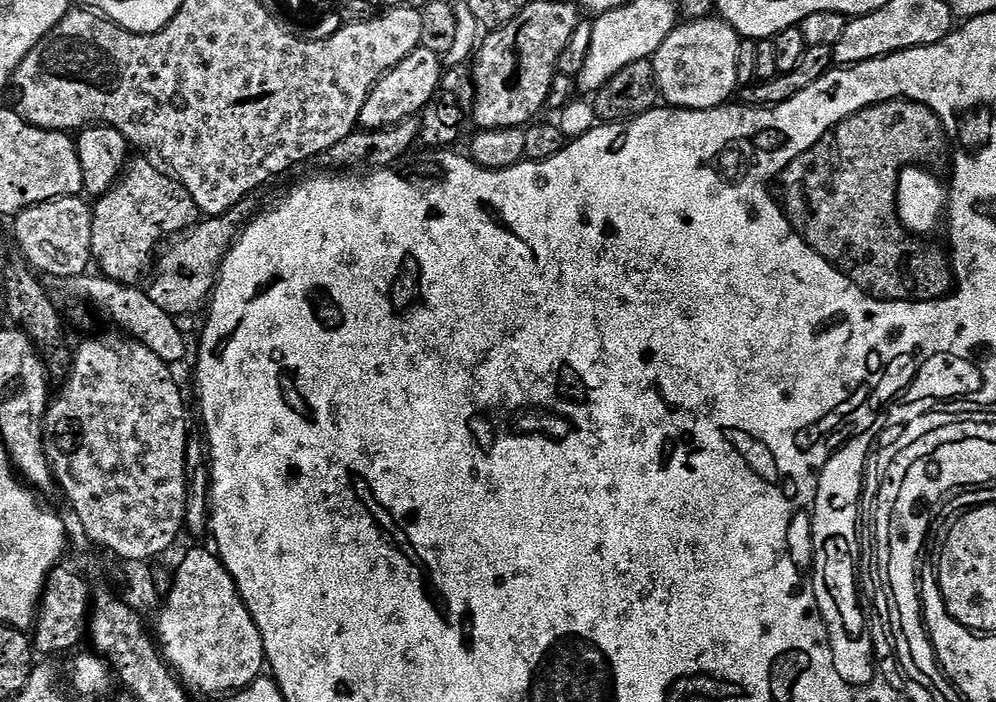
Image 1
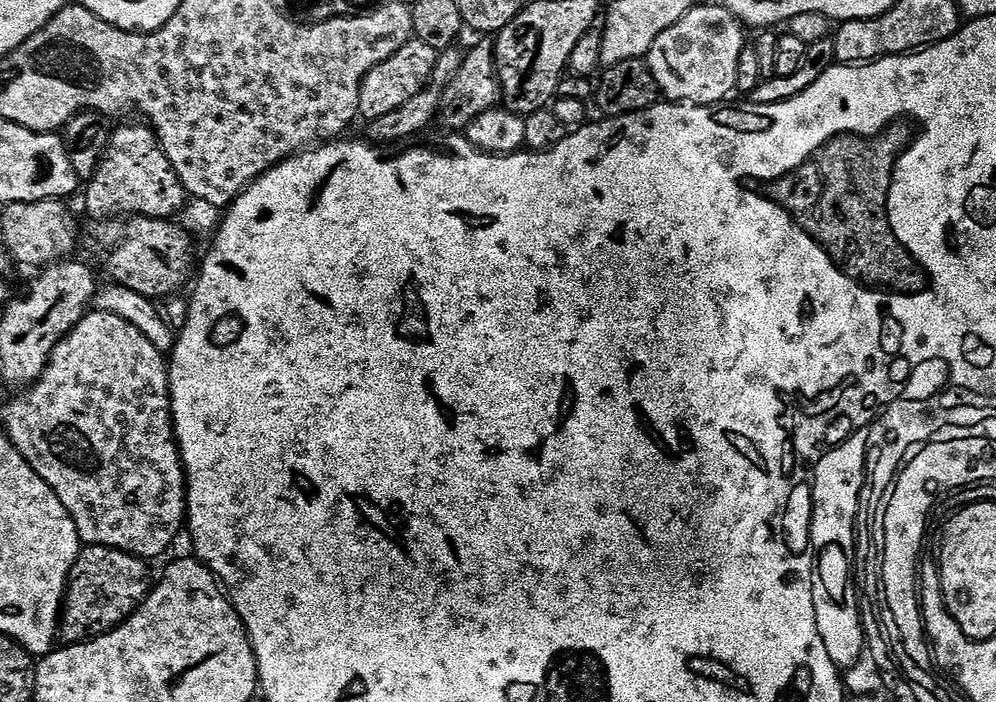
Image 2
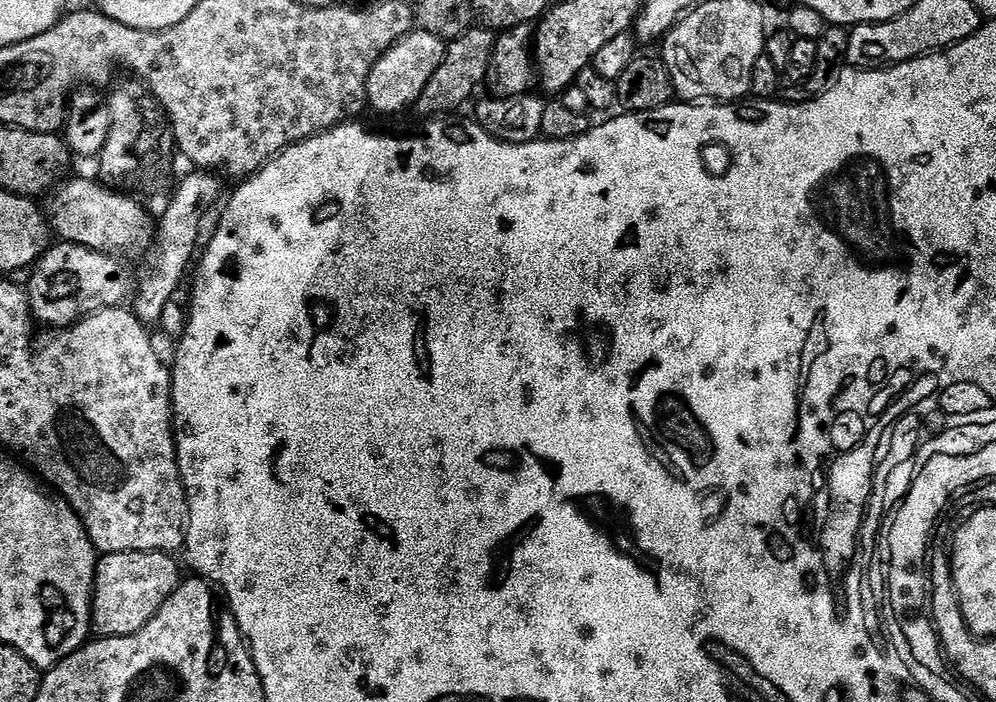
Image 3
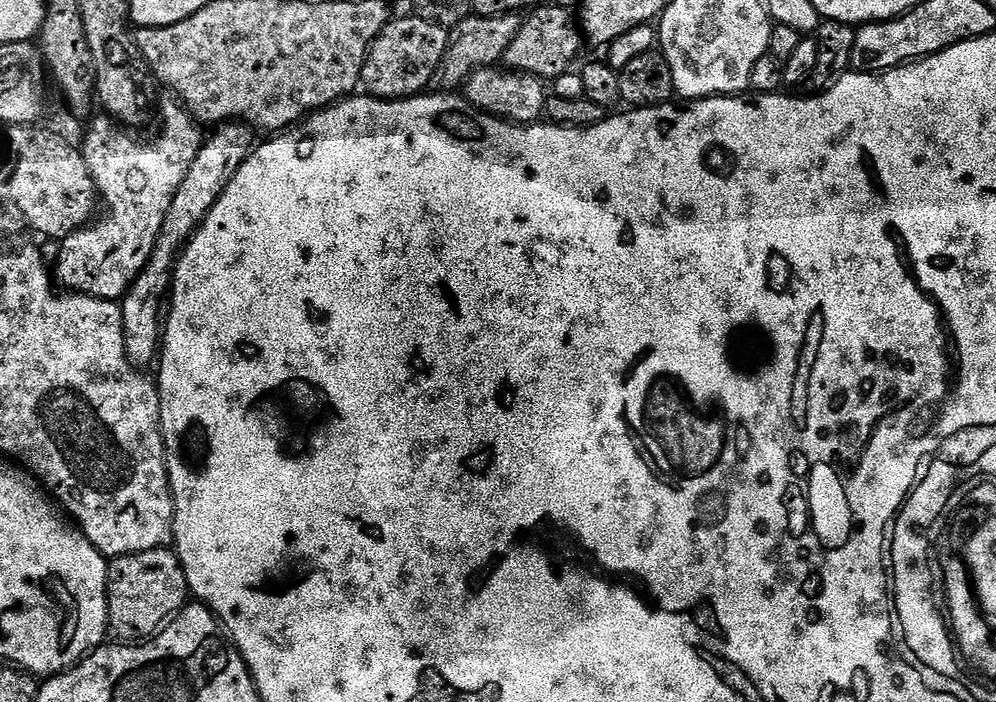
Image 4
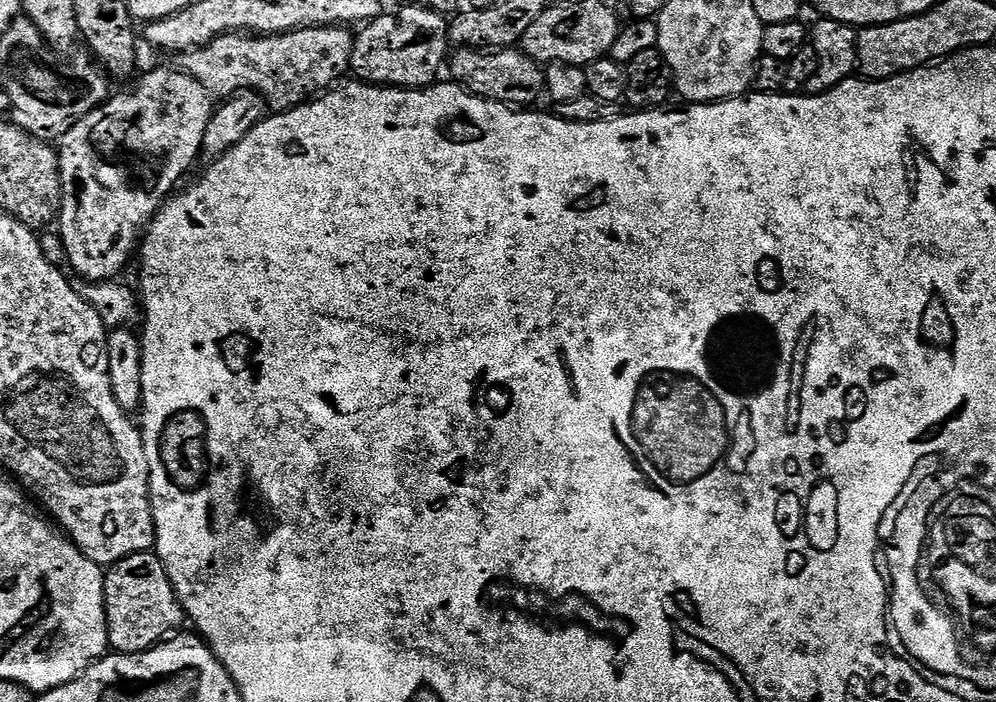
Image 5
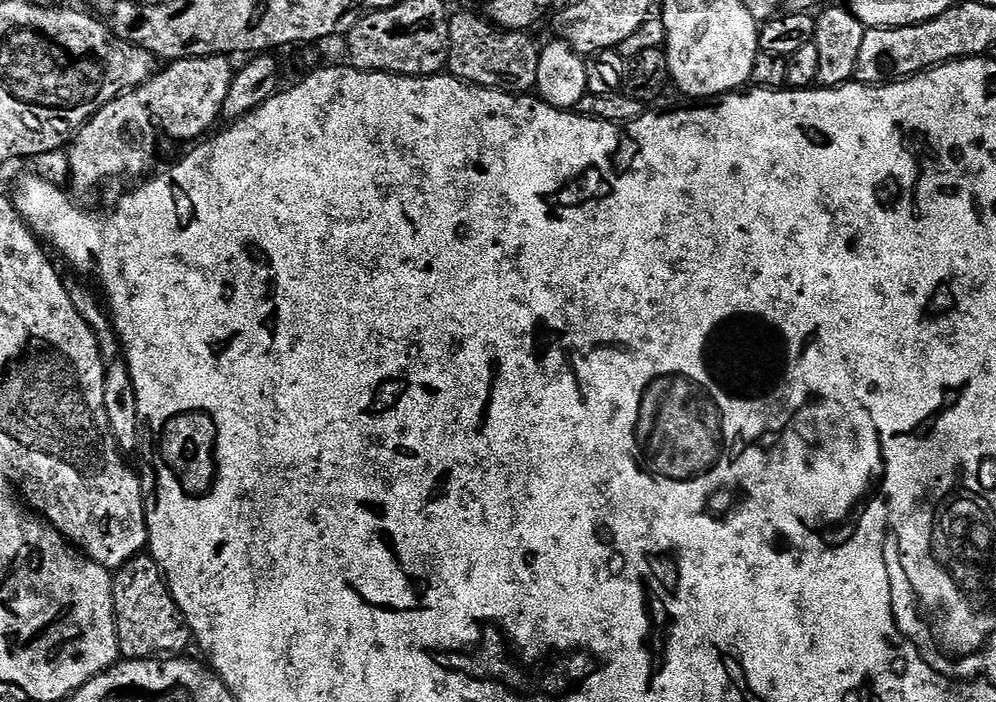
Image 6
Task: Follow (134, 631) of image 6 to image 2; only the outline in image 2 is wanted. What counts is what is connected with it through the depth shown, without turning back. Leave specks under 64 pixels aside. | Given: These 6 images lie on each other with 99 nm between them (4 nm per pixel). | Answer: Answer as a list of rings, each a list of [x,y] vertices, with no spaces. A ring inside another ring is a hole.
[[[97,544],[81,547],[80,557],[72,568],[68,591],[64,597],[59,639],[65,645],[85,644],[107,632],[113,632],[135,614],[150,591],[148,568],[141,557],[117,548]]]

